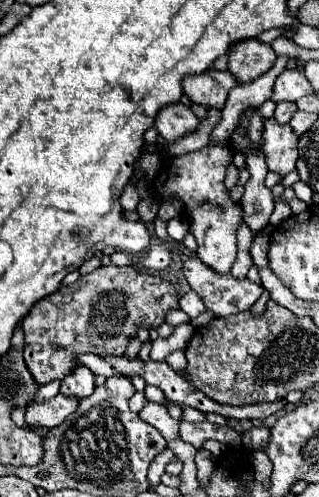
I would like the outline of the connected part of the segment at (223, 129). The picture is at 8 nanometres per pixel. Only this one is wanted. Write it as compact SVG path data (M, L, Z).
M280 55L272 69L266 71L264 75L260 75L256 81L250 81L246 85L238 85L234 87L230 93L228 93L228 99L226 99L226 105L222 109L222 121L220 125L216 125L216 129L210 133L210 141L216 143L218 139L222 141L228 141L230 133L234 131L236 123L240 121L242 113L246 113L248 109L256 109L260 107L264 101L270 99L270 93L272 93L272 85L276 81L276 77L286 69L286 63L290 61L292 57L288 55Z

